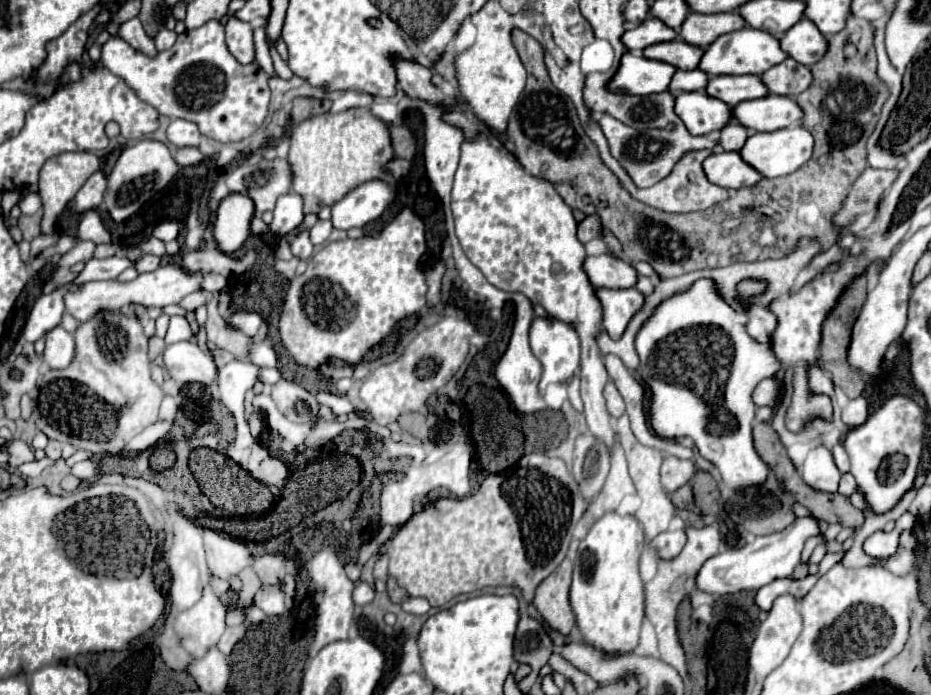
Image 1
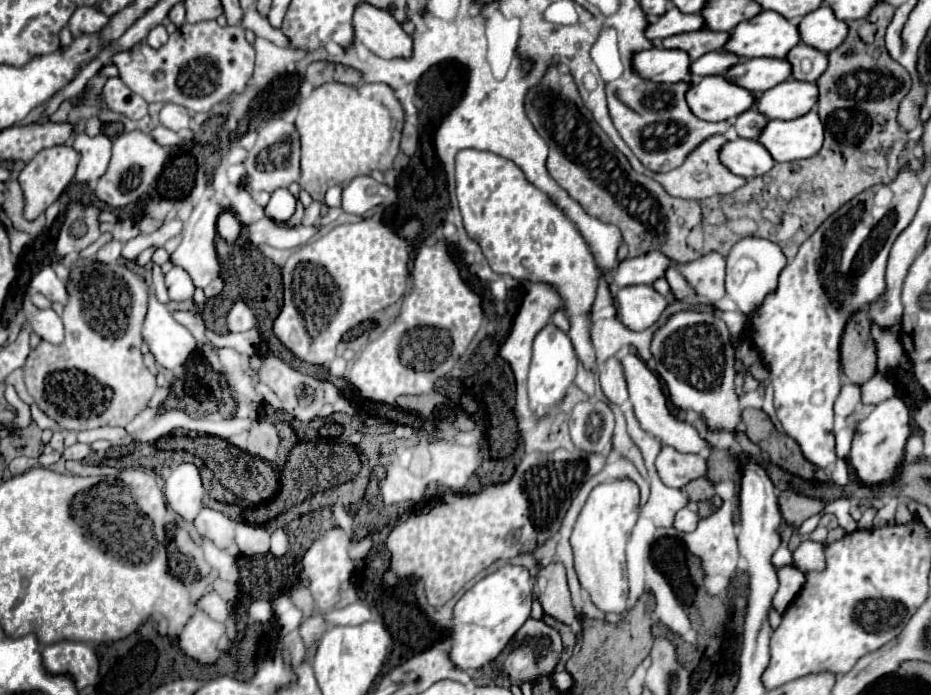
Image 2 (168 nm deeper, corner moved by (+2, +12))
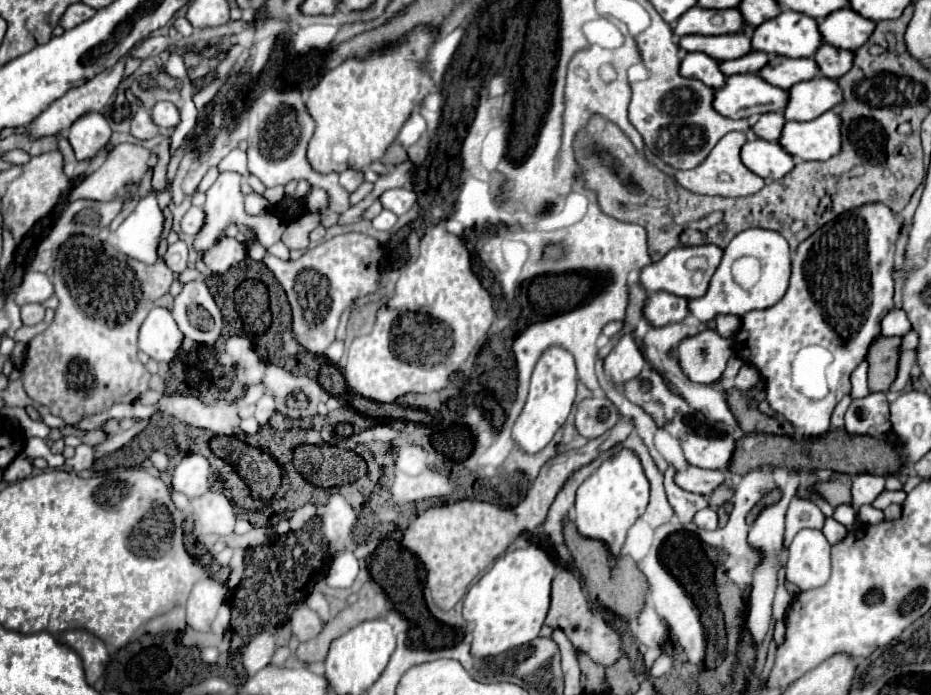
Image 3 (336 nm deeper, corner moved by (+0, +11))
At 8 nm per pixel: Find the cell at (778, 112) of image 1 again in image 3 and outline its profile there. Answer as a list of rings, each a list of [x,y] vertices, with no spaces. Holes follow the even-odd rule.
[[[817,75],[789,89],[789,103],[785,105],[783,115],[787,121],[811,121],[839,103],[841,89],[837,81]]]

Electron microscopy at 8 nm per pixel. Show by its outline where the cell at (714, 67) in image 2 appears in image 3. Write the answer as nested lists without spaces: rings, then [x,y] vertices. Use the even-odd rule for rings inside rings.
[[[749,51],[749,55],[743,55],[741,59],[729,59],[721,61],[721,73],[723,75],[735,75],[735,73],[757,73],[767,63],[767,55],[761,55],[759,51]]]

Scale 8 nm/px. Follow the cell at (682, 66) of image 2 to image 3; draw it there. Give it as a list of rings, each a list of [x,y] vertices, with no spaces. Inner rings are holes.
[[[687,53],[681,59],[681,77],[701,79],[711,89],[721,89],[725,85],[725,75],[719,71],[719,61],[705,53]]]

